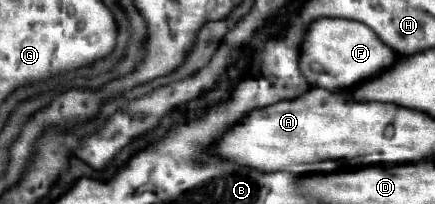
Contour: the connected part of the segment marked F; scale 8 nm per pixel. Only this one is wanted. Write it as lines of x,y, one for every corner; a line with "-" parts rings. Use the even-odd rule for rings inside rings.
319,18
309,24
299,44
299,68
311,86
345,92
355,84
387,70
397,54
385,46
365,24
343,18

